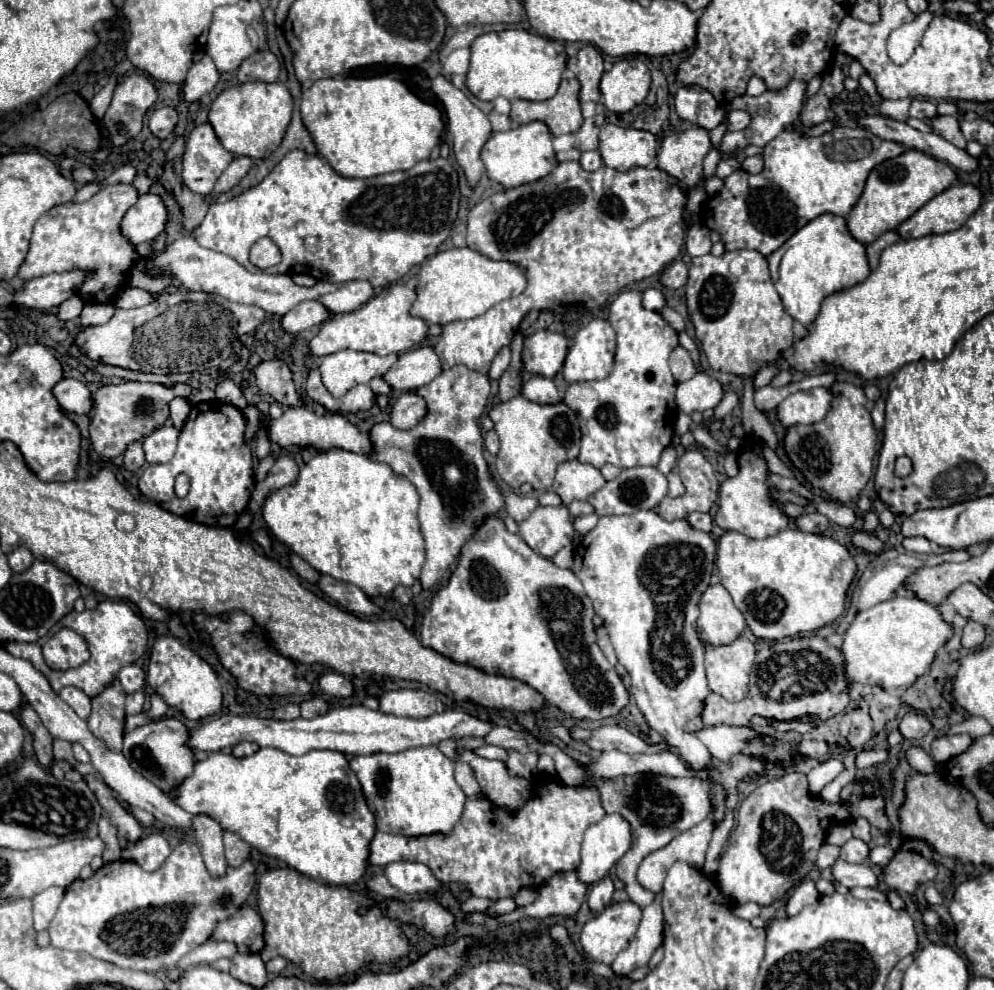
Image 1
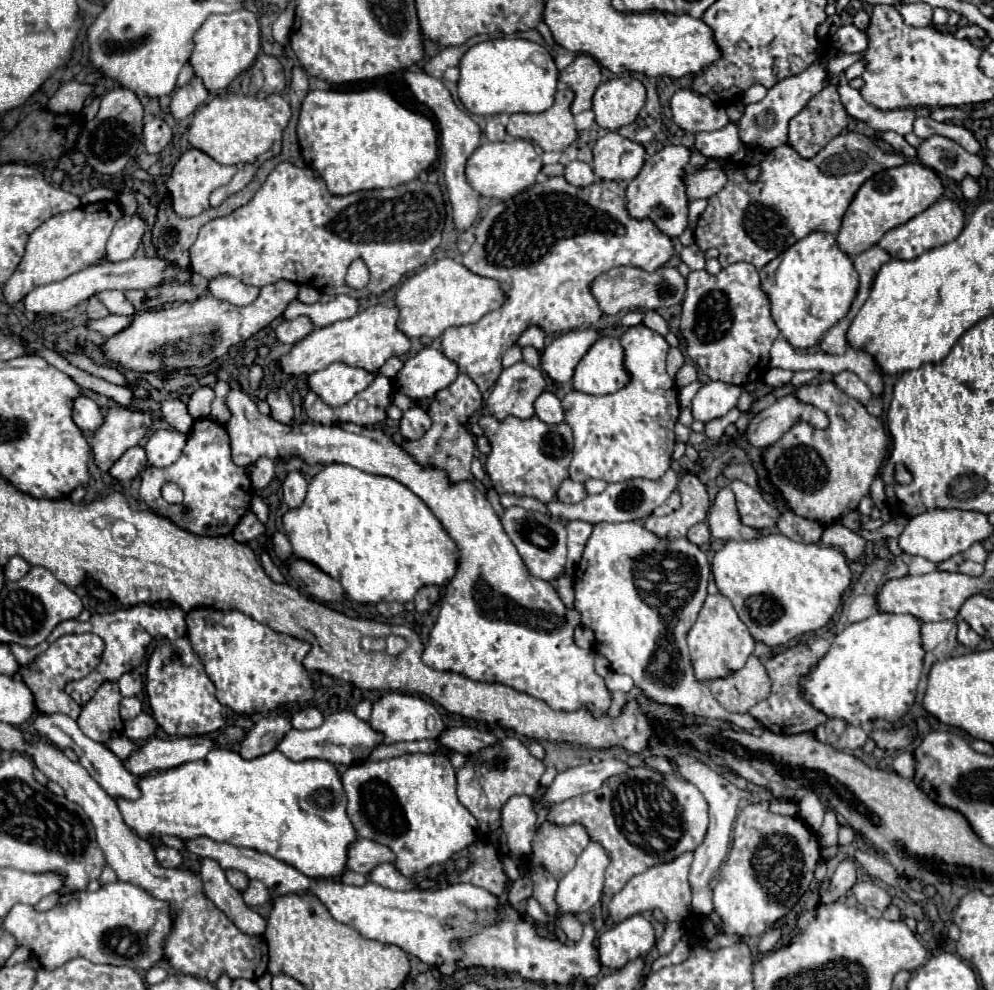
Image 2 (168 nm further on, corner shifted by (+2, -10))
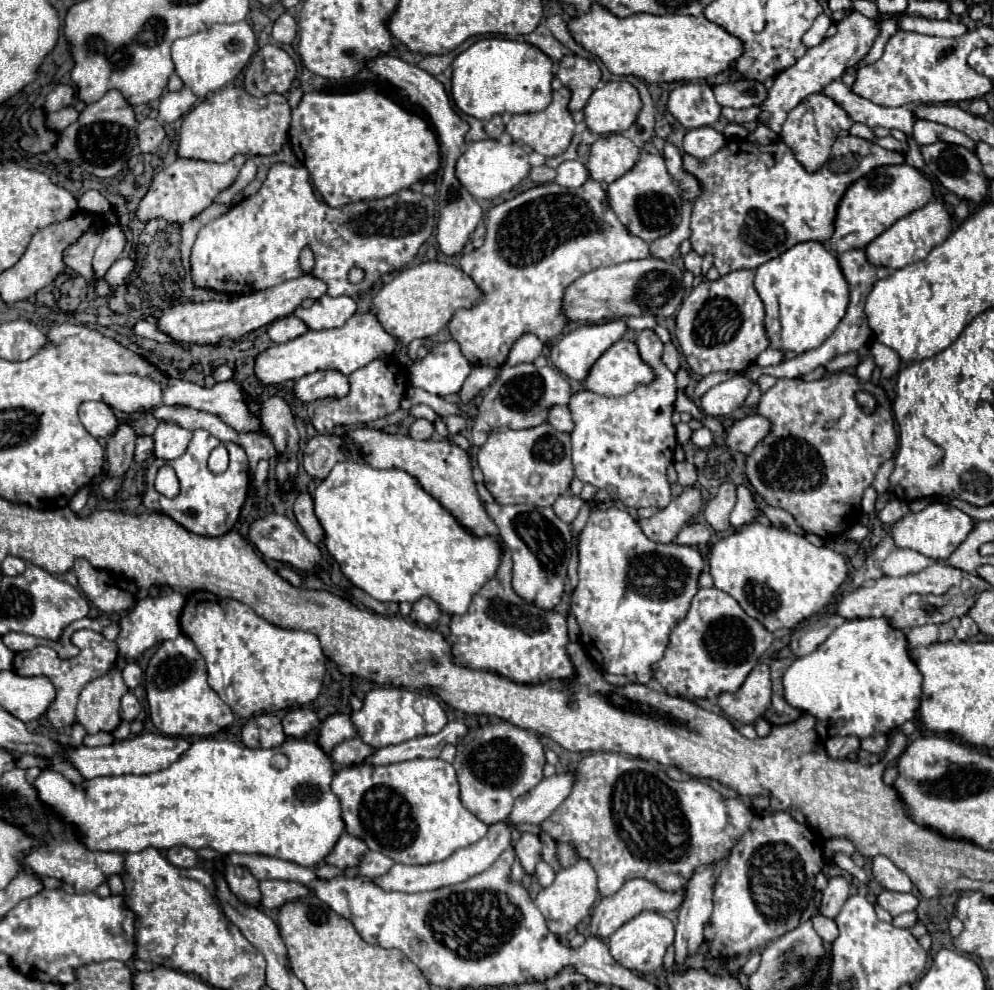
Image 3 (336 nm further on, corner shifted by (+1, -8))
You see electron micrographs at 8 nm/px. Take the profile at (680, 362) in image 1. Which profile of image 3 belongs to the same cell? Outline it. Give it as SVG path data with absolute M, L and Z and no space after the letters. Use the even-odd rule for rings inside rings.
M672 342L664 344L664 362L672 372L676 372L678 366L680 366L680 354L678 354L678 350L676 350L676 346Z

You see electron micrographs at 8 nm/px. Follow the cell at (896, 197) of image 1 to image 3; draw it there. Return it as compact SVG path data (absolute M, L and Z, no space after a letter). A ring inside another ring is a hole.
M880 166L854 182L840 200L834 220L834 236L830 238L832 252L866 248L876 236L888 230L896 220L926 206L934 194L932 182L914 166Z

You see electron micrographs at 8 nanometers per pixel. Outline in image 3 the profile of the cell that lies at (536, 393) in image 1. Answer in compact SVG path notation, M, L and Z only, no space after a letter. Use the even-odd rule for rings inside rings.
M552 406L550 412L548 412L548 422L560 432L570 432L574 428L568 406Z

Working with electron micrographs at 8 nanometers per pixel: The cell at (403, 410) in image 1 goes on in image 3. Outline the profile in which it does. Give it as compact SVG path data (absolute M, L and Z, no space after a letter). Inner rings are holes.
M418 418L410 426L410 436L414 440L428 440L428 438L432 438L432 434L434 434L434 424L426 418Z

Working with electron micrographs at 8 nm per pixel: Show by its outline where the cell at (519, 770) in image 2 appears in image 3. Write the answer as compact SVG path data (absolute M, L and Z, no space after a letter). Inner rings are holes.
M500 722L472 728L456 748L458 754L454 758L454 768L460 782L460 800L488 826L506 820L514 800L532 790L544 778L542 768L546 760L538 736L514 724Z

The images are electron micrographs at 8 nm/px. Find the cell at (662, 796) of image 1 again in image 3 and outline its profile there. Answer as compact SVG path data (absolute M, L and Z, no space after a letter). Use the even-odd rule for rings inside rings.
M614 752L590 754L578 762L578 782L570 798L552 812L540 826L560 842L572 842L580 858L588 858L598 874L598 890L602 896L616 894L630 878L648 878L663 890L685 890L696 866L720 860L732 844L748 830L752 810L740 800L724 800L716 790L700 780L672 780L664 768L652 760L622 756Z

